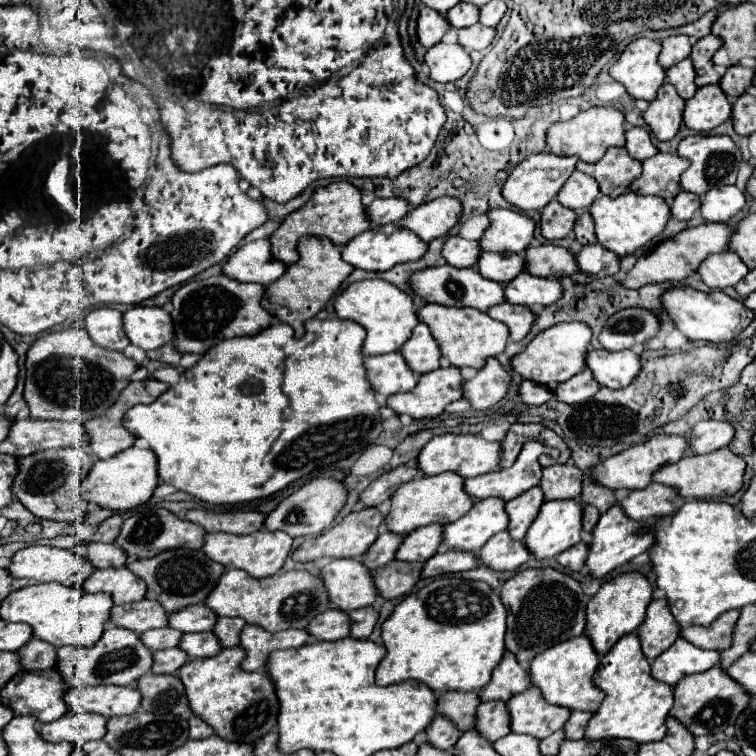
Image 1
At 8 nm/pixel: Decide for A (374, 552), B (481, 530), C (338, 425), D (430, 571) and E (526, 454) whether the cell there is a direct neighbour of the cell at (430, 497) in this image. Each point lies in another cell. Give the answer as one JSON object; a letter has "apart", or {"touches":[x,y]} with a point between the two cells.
{"A":{"touches":[395,534]},"B":{"touches":[461,515]},"C":"apart","D":"apart","E":{"touches":[465,491]}}

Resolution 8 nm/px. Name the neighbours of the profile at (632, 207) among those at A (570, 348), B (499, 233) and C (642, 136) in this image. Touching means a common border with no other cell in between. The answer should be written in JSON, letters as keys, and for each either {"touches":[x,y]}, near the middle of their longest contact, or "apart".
{"A":"apart","B":"apart","C":"apart"}

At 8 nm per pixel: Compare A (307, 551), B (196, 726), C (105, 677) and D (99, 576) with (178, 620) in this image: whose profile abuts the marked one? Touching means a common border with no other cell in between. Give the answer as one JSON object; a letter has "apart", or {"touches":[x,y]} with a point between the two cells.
{"A":"apart","B":"apart","C":"apart","D":"apart"}

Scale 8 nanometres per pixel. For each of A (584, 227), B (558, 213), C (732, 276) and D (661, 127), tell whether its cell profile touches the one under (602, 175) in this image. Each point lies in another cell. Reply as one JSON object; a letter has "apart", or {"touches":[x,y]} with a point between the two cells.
{"A":"apart","B":"apart","C":"apart","D":"apart"}

